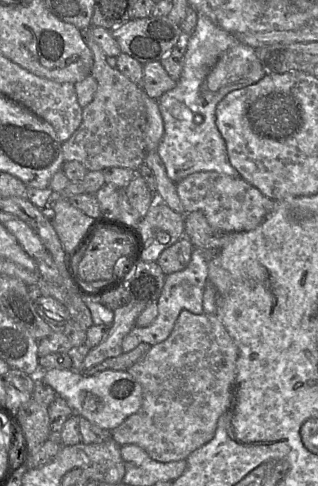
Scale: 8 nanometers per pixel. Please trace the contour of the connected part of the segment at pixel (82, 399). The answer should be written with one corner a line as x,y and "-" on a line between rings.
49,369
40,371
37,376
49,384
57,396
65,399
74,413
106,430
118,427
142,405
141,386
128,371
106,369
94,375
85,375
74,369

